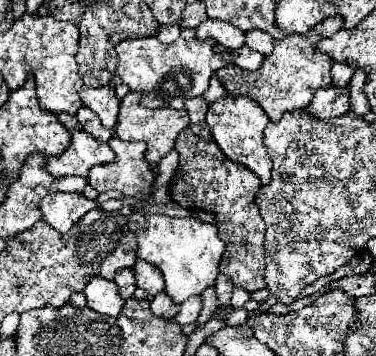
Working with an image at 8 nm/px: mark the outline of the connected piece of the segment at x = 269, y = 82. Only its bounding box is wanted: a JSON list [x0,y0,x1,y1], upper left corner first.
[215,17,341,121]

